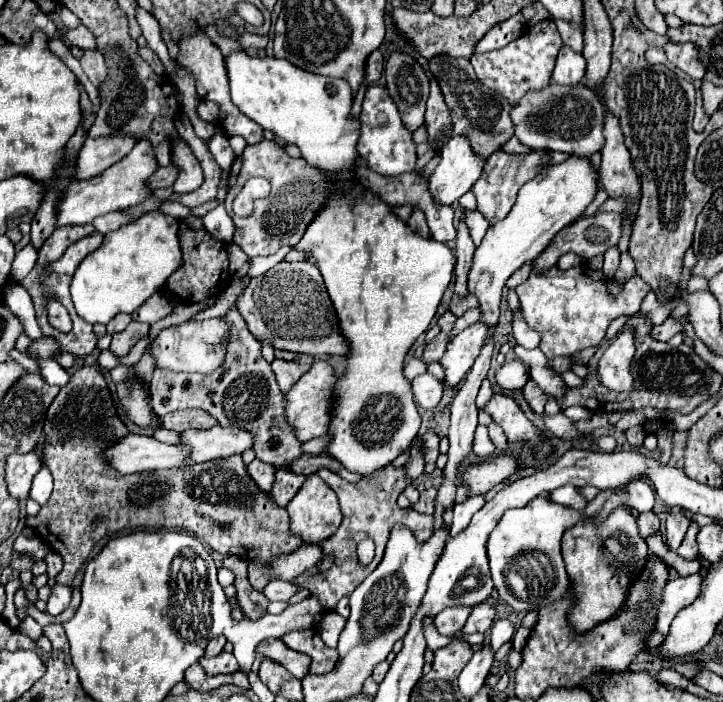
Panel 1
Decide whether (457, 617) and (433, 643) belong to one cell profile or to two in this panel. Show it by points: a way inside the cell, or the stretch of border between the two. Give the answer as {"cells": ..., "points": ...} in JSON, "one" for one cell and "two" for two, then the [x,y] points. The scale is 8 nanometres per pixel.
{"cells":"two","points":[[433,618],[434,626],[440,634],[443,634],[444,636],[455,635]]}

